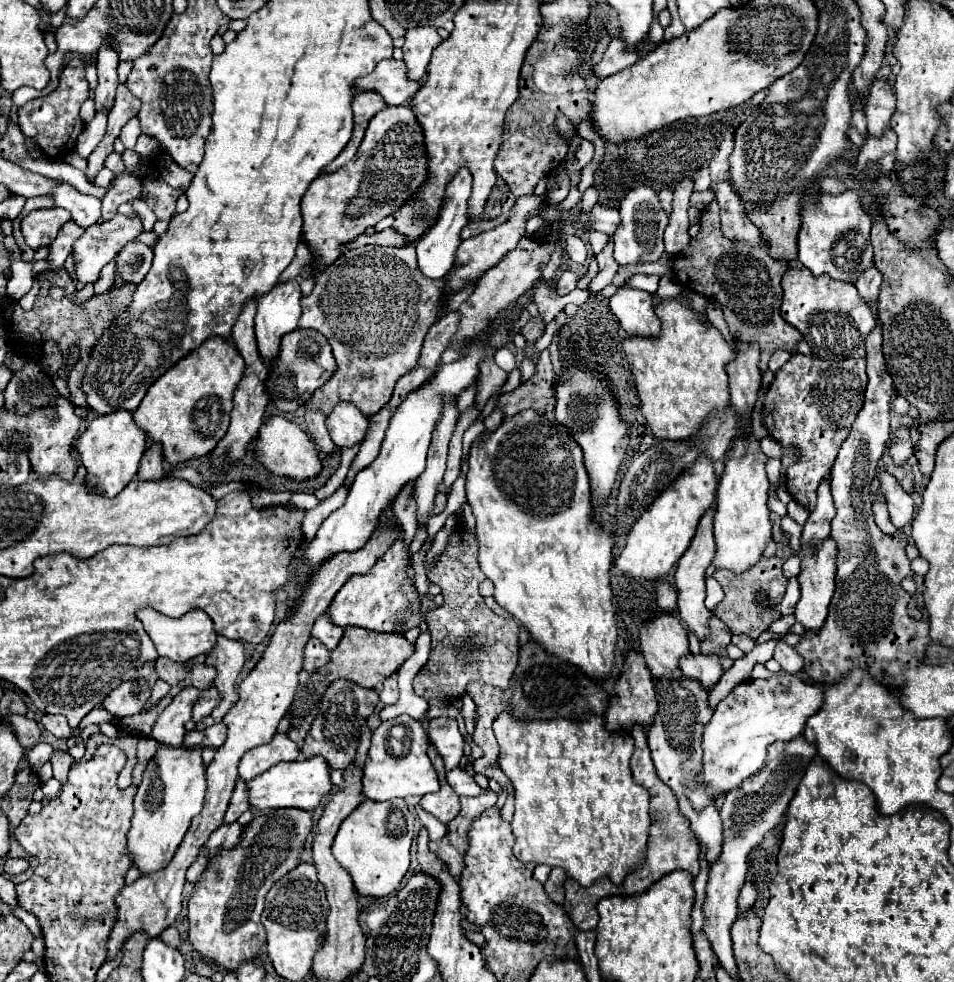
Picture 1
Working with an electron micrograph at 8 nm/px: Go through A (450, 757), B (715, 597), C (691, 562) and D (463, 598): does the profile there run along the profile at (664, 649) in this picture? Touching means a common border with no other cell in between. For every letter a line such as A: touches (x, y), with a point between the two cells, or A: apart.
A: apart
B: apart
C: touches (682, 622)
D: apart

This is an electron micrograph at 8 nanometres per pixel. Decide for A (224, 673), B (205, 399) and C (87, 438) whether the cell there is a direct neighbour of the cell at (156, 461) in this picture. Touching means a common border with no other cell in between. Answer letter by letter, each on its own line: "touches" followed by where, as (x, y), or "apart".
A: apart
B: touches (160, 447)
C: touches (140, 460)

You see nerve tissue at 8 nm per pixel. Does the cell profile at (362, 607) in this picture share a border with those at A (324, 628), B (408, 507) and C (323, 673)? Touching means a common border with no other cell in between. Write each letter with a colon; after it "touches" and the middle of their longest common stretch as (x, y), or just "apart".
A: touches (333, 621)
B: touches (403, 536)
C: touches (374, 631)

